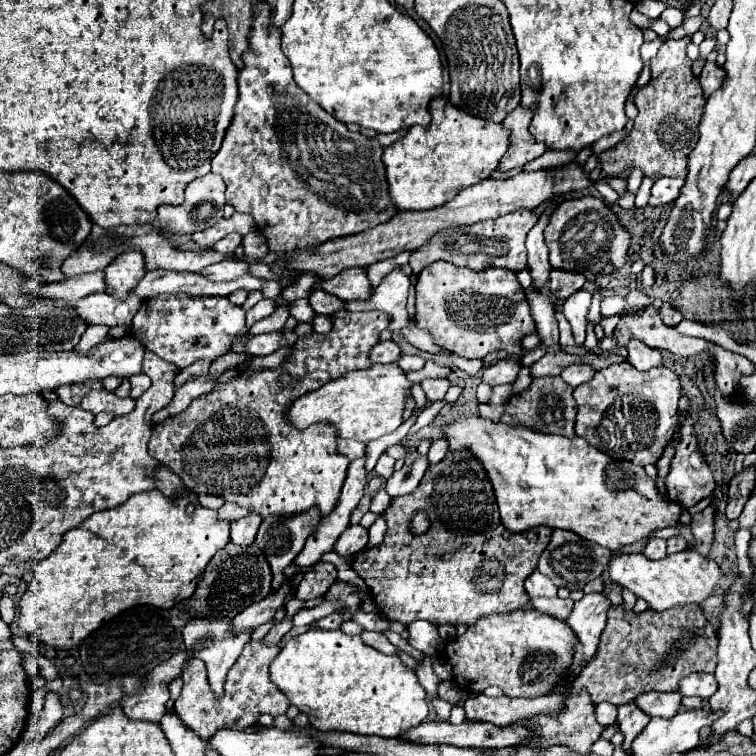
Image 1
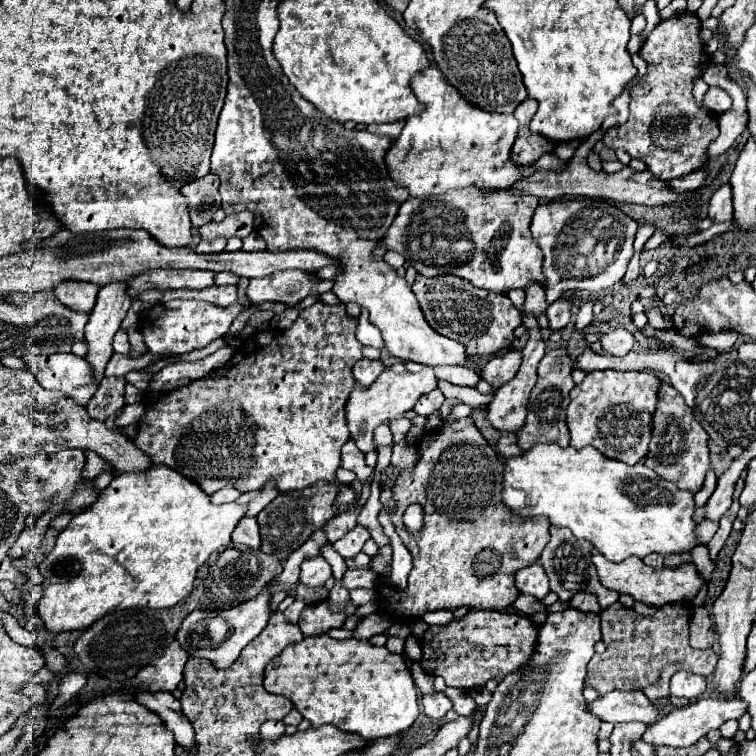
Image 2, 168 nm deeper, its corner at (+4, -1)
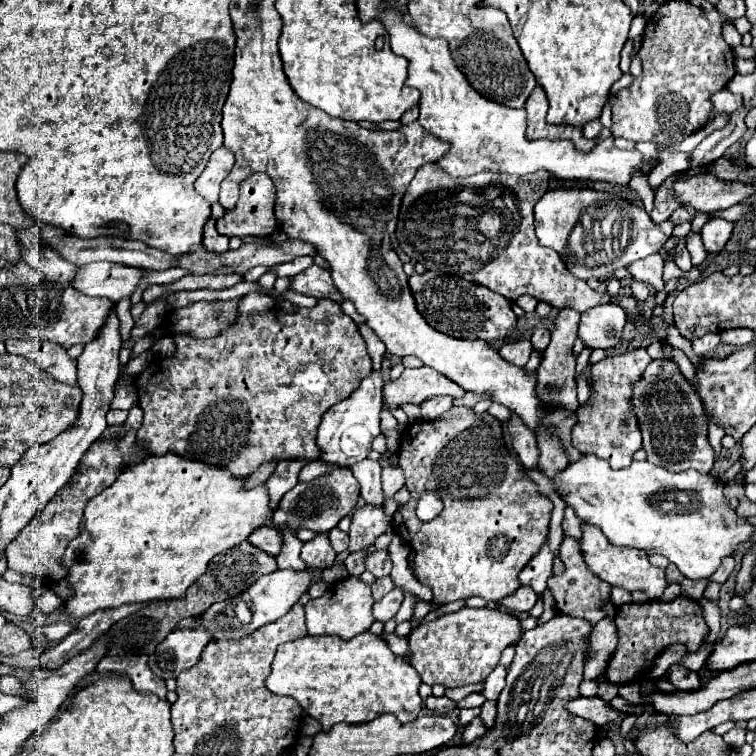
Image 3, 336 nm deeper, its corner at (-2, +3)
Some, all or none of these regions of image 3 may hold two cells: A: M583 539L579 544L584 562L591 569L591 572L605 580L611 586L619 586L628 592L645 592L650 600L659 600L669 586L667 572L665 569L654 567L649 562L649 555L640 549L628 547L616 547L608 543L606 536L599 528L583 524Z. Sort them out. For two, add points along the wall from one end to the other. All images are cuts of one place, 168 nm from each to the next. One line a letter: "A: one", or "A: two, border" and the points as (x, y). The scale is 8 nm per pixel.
A: one

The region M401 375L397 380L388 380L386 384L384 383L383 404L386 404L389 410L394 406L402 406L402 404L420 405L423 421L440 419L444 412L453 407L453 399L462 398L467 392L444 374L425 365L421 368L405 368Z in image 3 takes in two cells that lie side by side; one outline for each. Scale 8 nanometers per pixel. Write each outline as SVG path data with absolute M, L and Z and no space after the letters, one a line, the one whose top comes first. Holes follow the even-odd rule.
M425 365L421 368L405 368L401 375L397 380L388 380L383 385L383 404L389 410L402 404L420 405L432 396L462 398L467 392L444 374Z
M448 395L432 396L420 404L423 421L436 421L453 407L453 397Z

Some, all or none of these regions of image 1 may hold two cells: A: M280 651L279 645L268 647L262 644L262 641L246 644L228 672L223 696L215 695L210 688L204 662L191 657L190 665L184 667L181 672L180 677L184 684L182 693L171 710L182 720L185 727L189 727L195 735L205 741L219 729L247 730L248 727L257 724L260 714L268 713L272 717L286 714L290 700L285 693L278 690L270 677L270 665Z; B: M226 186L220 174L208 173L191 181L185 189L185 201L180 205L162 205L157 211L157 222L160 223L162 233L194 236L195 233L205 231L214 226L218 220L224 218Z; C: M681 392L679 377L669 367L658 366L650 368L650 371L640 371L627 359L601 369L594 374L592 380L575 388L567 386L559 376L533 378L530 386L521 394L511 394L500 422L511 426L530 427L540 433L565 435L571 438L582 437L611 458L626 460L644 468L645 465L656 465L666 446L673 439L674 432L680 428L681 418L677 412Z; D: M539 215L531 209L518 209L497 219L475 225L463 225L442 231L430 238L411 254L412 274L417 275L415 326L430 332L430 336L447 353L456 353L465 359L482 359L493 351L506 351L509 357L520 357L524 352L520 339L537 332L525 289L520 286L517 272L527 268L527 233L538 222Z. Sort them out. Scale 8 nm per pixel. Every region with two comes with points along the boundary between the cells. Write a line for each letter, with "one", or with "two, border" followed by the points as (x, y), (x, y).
A: one
B: one
C: two, border (574, 388), (572, 396), (576, 403), (575, 435)
D: two, border (516, 272), (497, 266), (475, 270), (449, 261), (437, 260), (426, 266), (417, 276)

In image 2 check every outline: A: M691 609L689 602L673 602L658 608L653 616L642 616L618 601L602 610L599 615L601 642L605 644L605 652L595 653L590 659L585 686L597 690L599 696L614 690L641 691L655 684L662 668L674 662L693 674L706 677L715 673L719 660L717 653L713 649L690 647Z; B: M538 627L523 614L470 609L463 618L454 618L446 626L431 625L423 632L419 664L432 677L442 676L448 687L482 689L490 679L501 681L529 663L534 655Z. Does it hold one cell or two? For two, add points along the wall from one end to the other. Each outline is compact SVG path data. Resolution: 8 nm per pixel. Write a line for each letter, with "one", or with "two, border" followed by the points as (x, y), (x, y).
A: one
B: one

